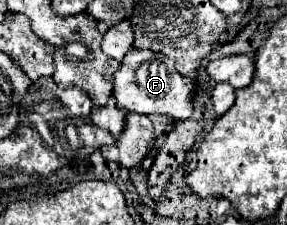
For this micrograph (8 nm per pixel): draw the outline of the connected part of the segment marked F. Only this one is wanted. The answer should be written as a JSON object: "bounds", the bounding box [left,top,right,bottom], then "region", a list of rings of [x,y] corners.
{"bounds":[114,48,194,120],"region":[[[130,48],[120,68],[114,72],[116,106],[138,114],[166,114],[174,120],[186,120],[192,114],[192,90],[194,82],[182,78],[170,58],[152,50]]]}

